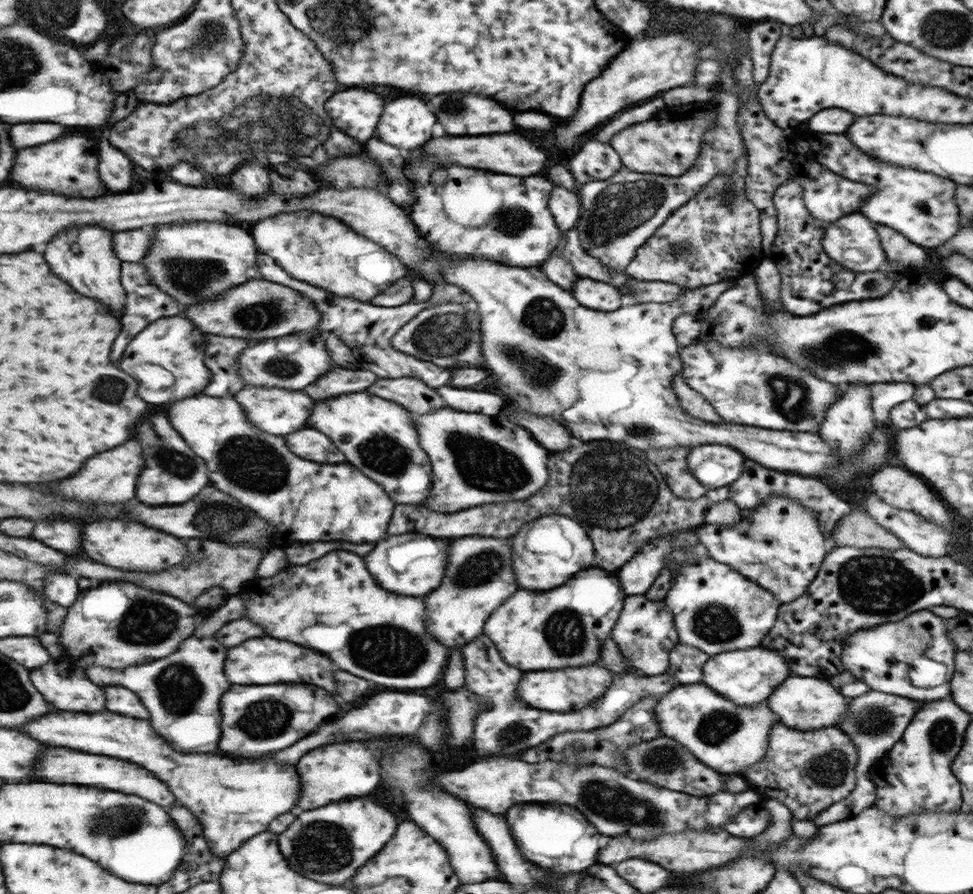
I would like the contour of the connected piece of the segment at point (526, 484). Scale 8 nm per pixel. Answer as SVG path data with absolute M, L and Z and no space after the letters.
M447 406L415 417L416 419L414 421L418 427L420 444L423 450L427 451L431 459L431 464L434 465L434 488L435 500L437 502L429 502L429 504L431 506L439 506L441 512L459 512L461 510L467 510L467 508L475 508L486 504L523 500L528 496L534 495L535 492L541 490L549 482L549 451L544 449L530 432L527 432L526 429L519 426L509 412L506 412L505 416L501 416L501 414L499 416L485 416L483 413L461 412Z

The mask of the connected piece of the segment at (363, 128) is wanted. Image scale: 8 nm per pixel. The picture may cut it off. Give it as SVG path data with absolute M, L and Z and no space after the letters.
M347 88L327 98L327 112L339 129L359 142L375 137L377 124L385 112L385 100L379 94Z

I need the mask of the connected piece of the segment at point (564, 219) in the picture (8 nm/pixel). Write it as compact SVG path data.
M555 188L555 196L551 196L551 214L562 233L572 230L581 215L581 202L573 192Z

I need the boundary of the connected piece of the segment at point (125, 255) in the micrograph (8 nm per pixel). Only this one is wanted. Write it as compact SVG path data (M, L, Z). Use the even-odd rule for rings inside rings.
M148 228L119 231L114 234L114 251L125 262L143 261L153 241Z

